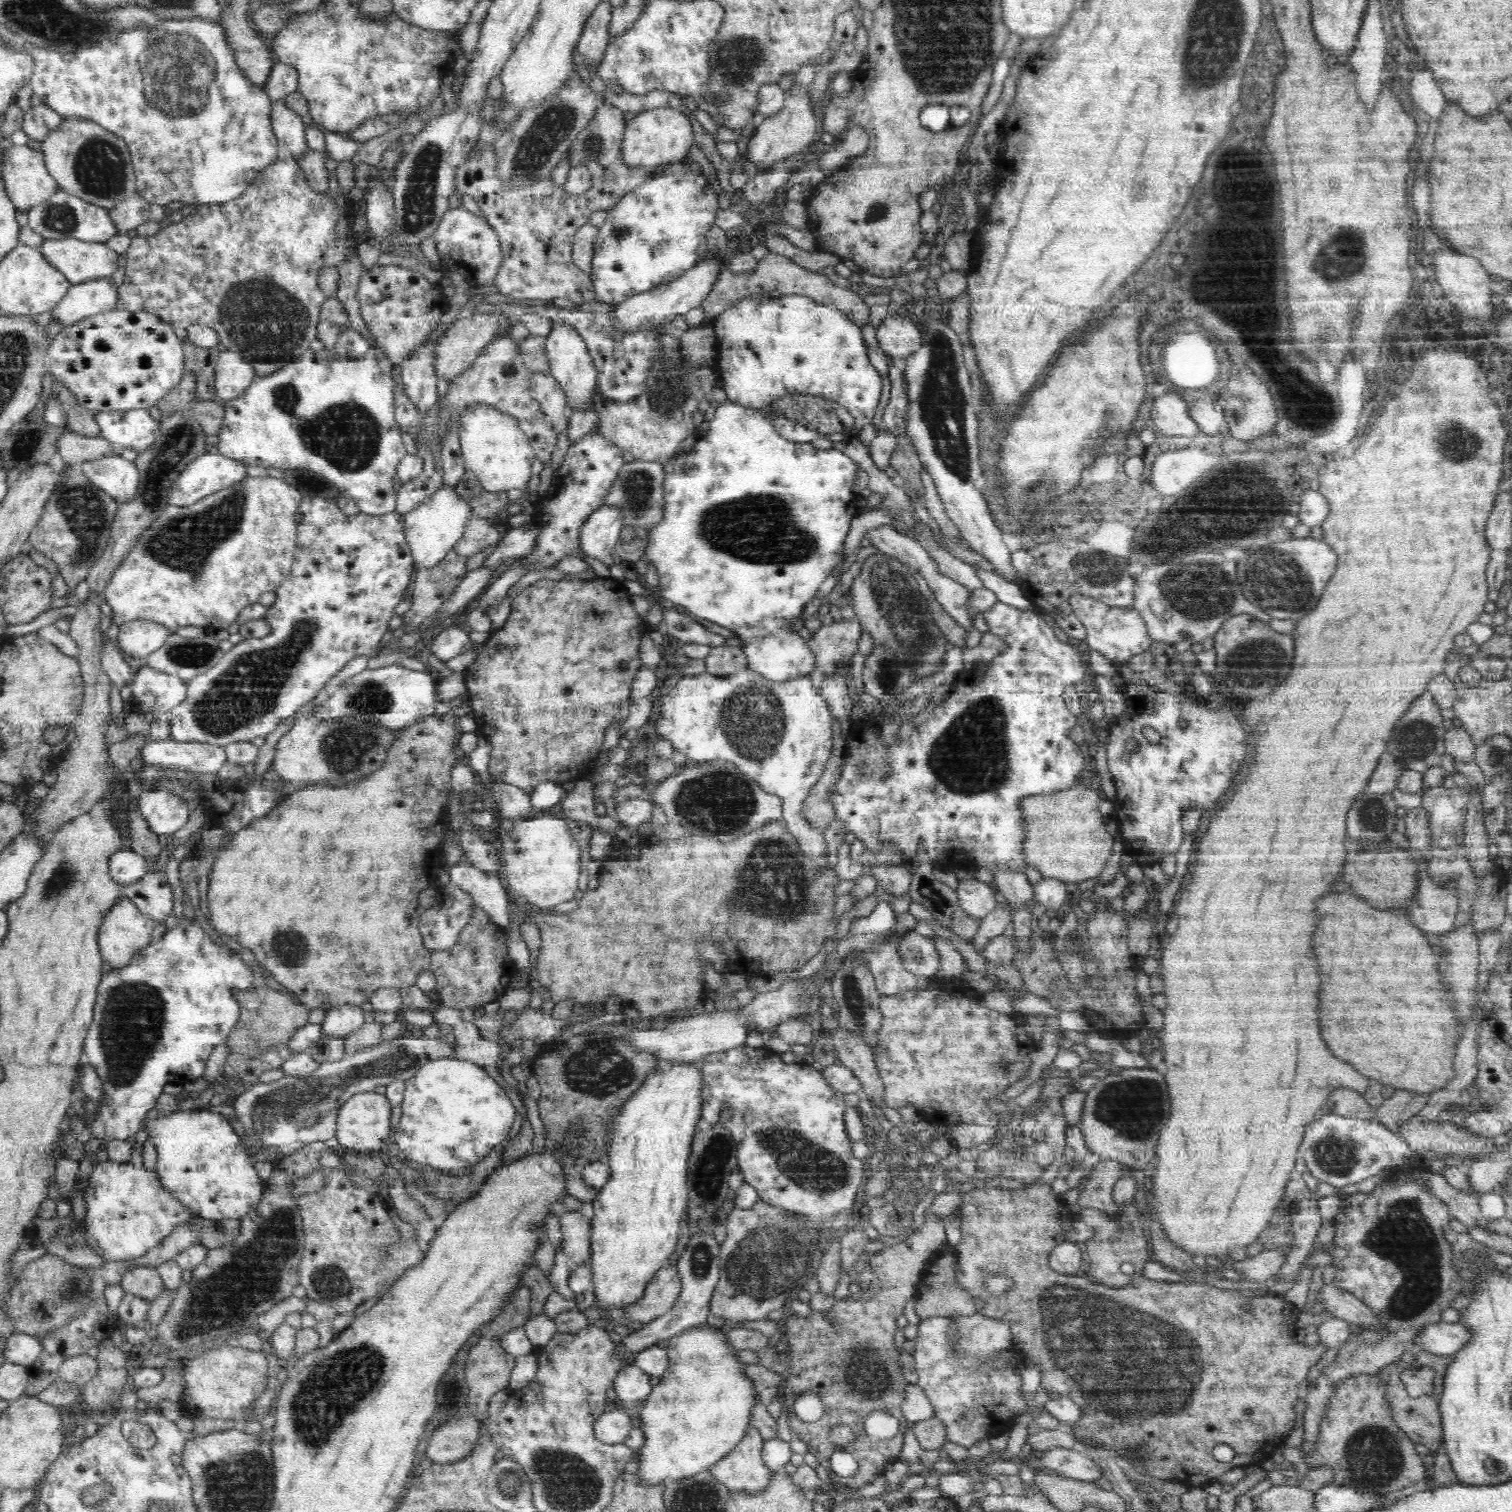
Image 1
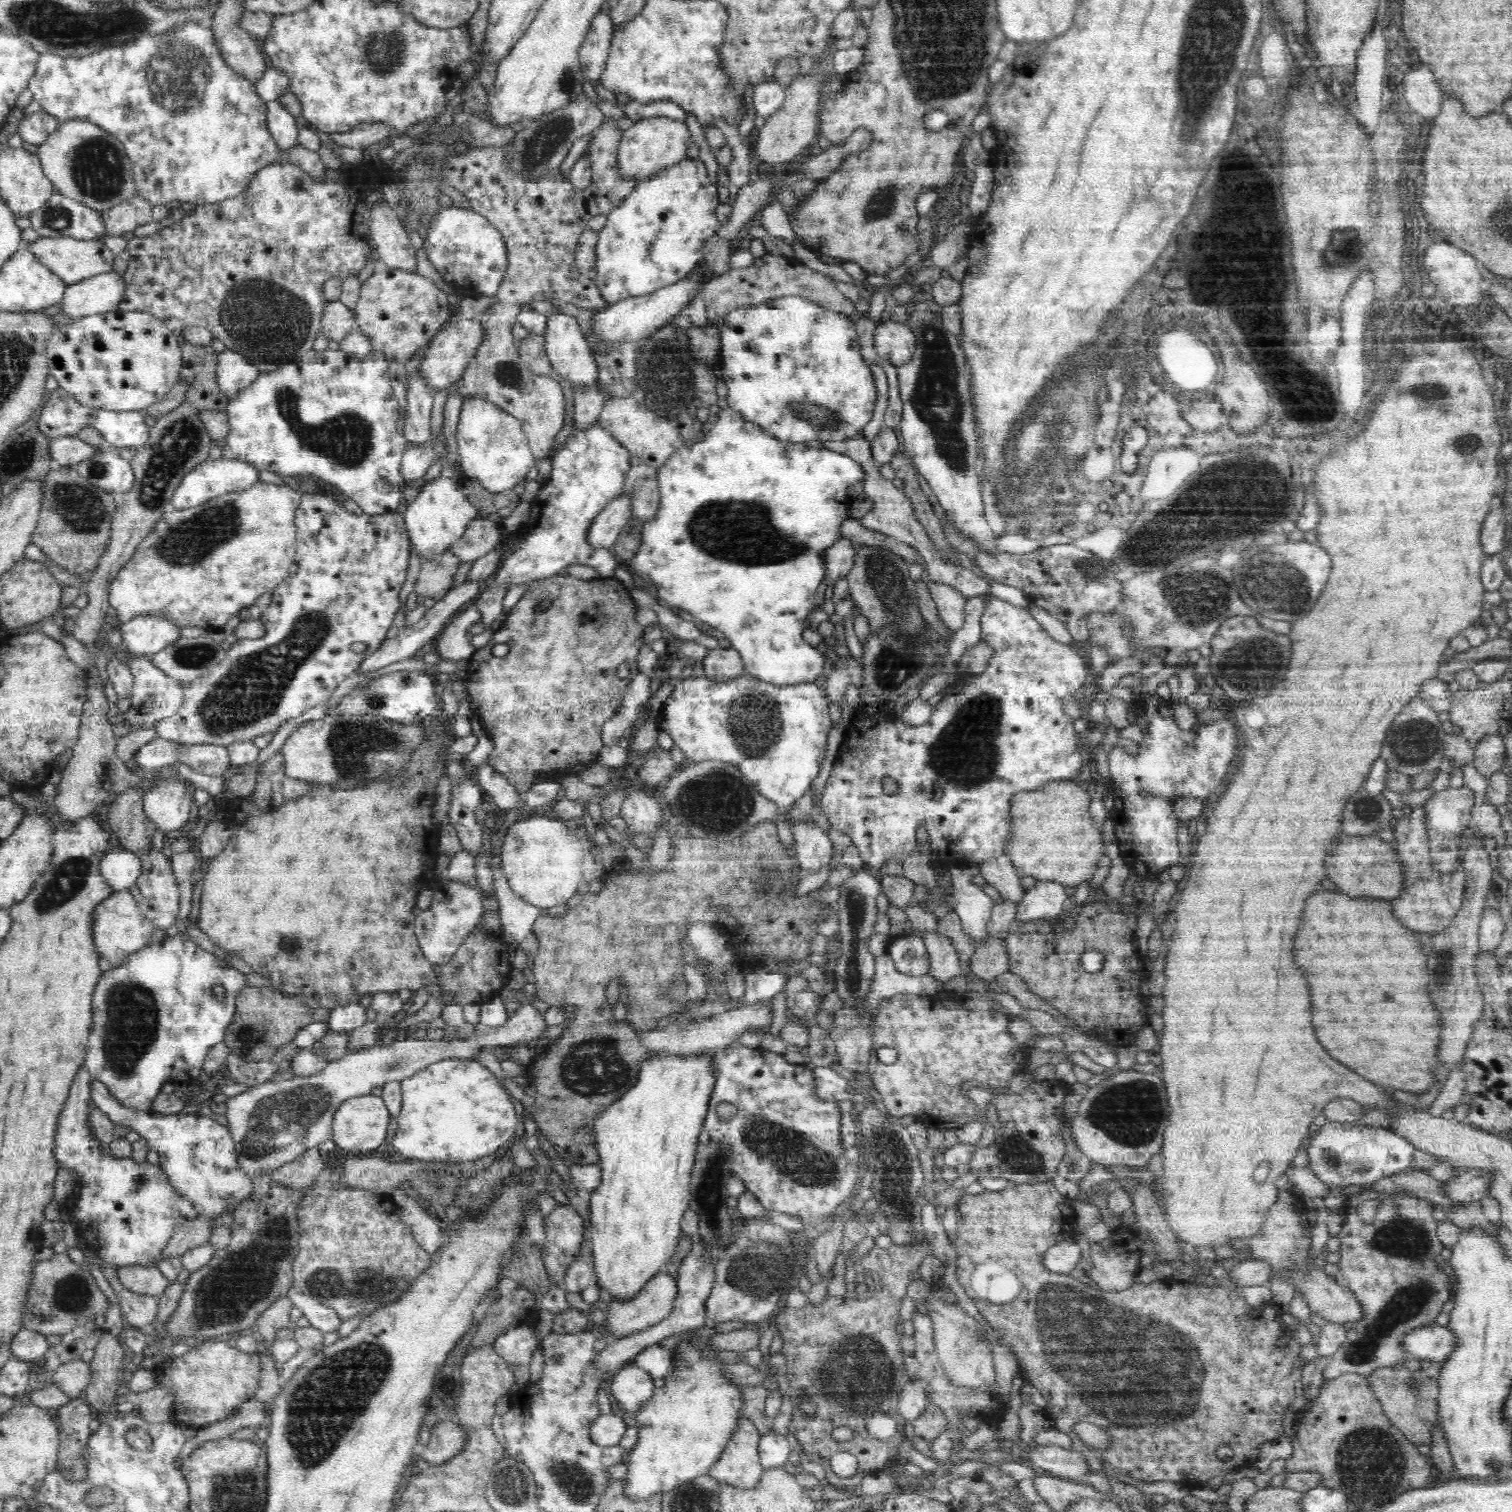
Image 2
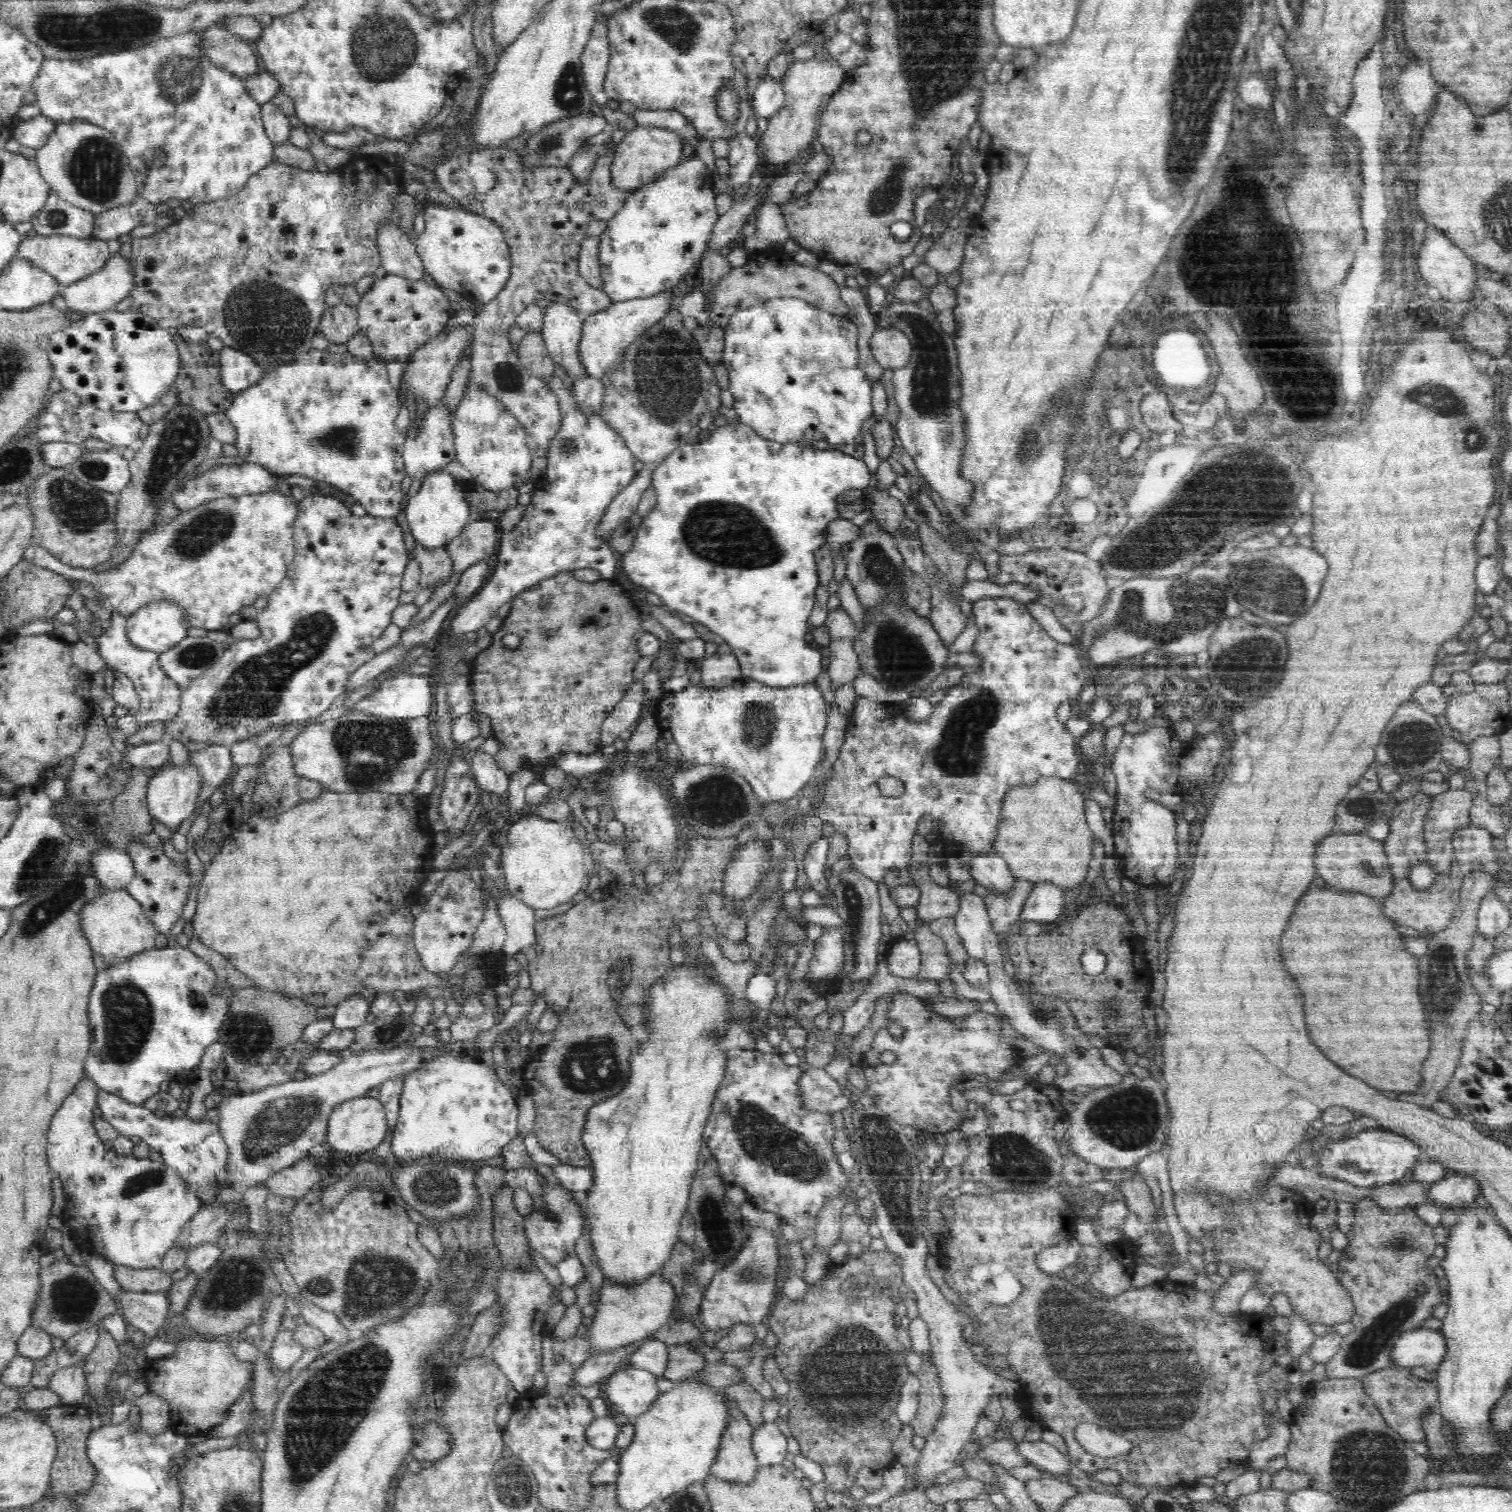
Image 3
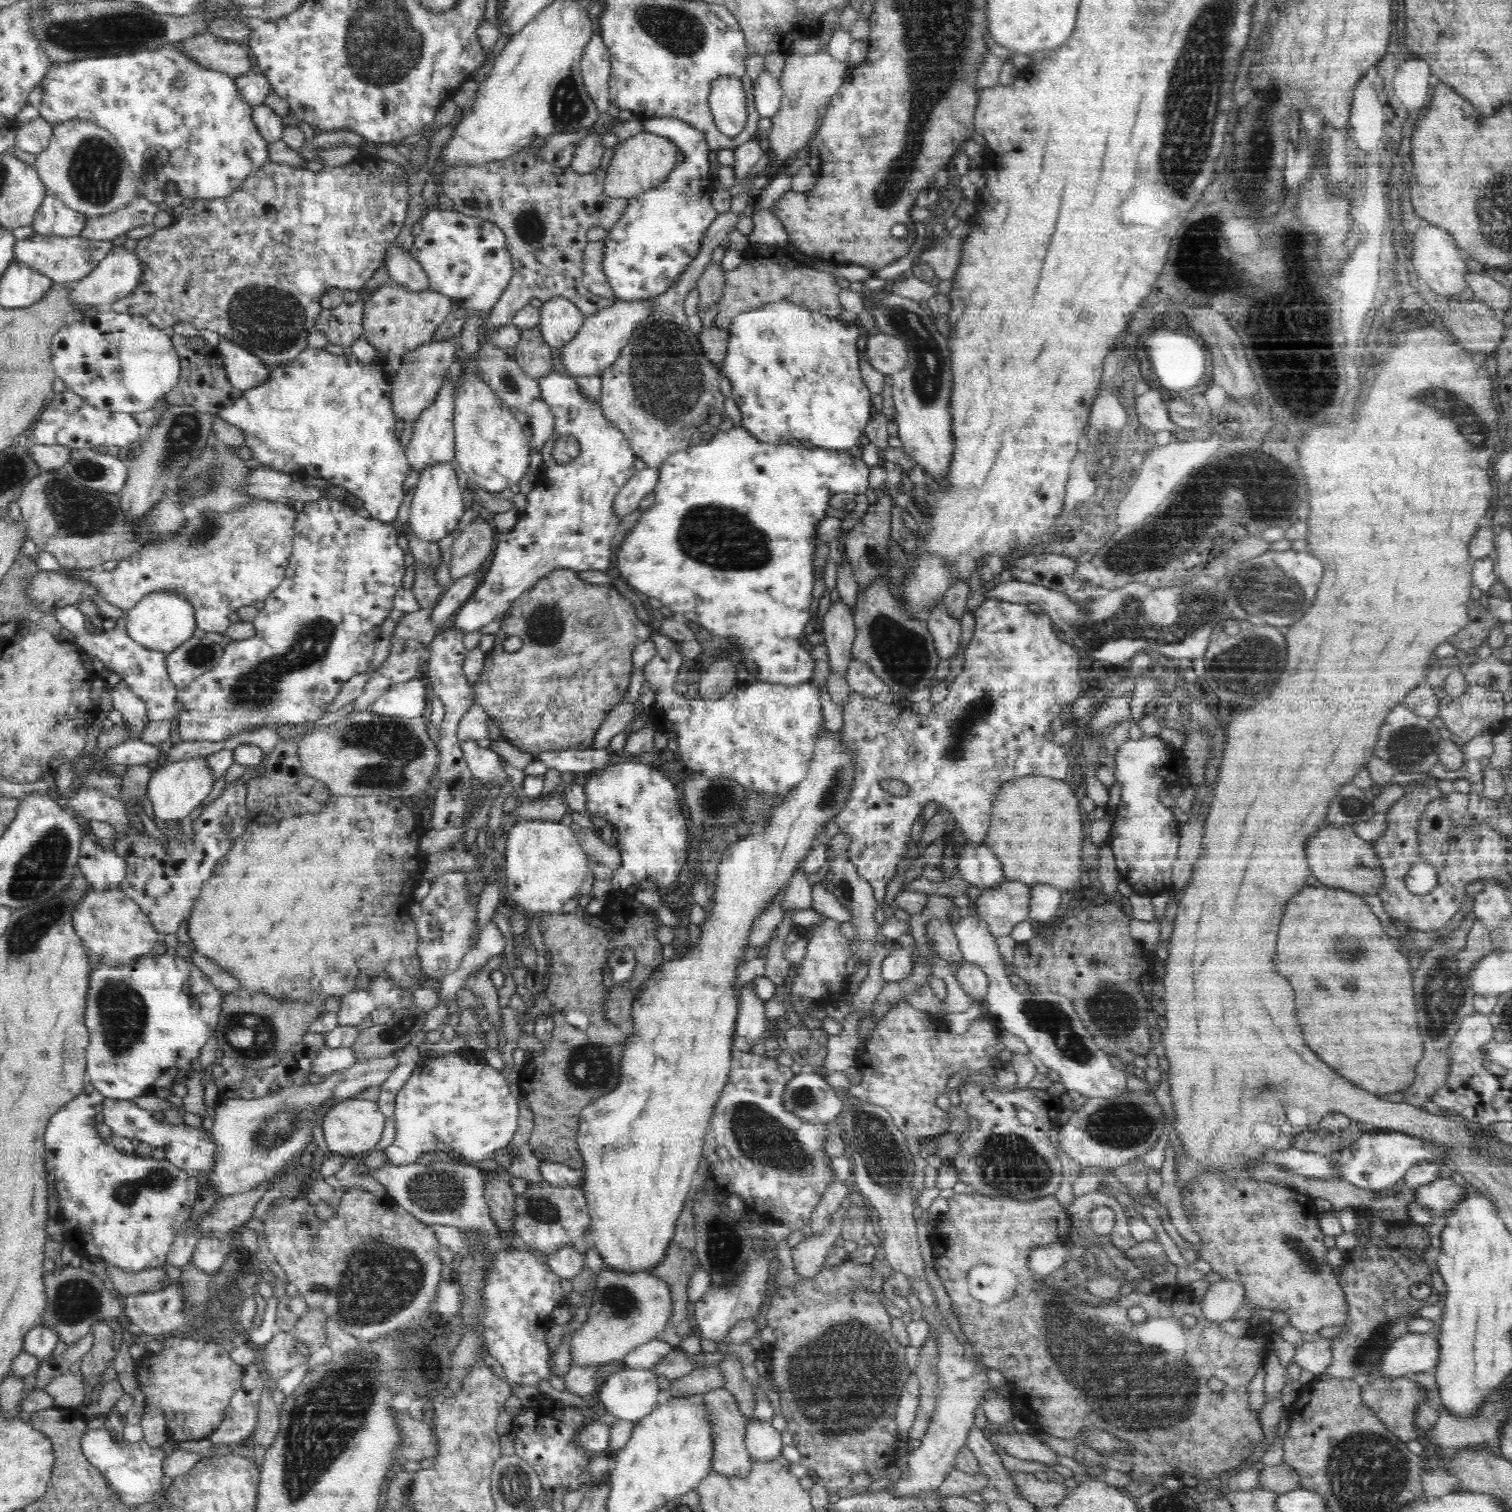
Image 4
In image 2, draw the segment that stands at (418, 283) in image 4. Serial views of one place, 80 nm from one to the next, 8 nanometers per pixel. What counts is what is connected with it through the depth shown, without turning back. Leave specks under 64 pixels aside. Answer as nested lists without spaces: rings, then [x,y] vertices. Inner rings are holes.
[[[380,194],[373,196],[369,227],[371,242],[379,260],[388,268],[417,272],[416,248],[410,243],[398,215]]]

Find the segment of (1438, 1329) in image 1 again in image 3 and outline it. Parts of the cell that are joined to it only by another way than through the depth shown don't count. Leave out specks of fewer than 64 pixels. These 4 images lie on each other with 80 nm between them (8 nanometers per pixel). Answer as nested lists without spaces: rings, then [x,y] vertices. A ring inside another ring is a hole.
[[[1415,1329],[1402,1334],[1392,1350],[1390,1365],[1397,1368],[1437,1366],[1446,1353],[1446,1339],[1441,1330]]]

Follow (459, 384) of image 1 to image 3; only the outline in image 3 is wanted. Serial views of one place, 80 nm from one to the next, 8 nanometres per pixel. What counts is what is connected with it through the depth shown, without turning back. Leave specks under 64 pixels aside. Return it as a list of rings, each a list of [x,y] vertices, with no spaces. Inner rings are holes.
[[[612,140],[597,146],[597,150],[599,158],[596,160],[596,166],[583,183],[578,182],[568,167],[524,167],[524,163],[520,161],[521,156],[508,149],[489,149],[468,154],[463,152],[457,157],[440,161],[434,168],[440,188],[458,202],[458,208],[491,220],[504,233],[511,256],[510,278],[498,296],[492,302],[484,304],[479,315],[475,316],[469,383],[496,397],[508,413],[520,422],[533,456],[545,456],[548,452],[552,438],[562,426],[562,415],[552,388],[548,387],[548,380],[531,376],[530,372],[521,366],[515,346],[508,340],[507,332],[515,324],[517,316],[528,305],[534,305],[538,300],[569,304],[588,316],[608,308],[613,303],[603,290],[590,286],[582,278],[577,264],[580,246],[587,236],[588,223],[592,220],[612,220],[631,194],[630,191],[618,190],[611,185],[611,164],[616,150]]]

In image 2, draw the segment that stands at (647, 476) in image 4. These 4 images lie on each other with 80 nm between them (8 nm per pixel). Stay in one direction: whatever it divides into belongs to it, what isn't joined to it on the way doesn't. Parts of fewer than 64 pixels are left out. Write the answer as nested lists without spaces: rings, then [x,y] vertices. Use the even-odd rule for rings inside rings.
[[[628,495],[613,498],[604,510],[592,520],[588,528],[588,542],[596,548],[611,549],[620,530],[632,517],[632,503]]]

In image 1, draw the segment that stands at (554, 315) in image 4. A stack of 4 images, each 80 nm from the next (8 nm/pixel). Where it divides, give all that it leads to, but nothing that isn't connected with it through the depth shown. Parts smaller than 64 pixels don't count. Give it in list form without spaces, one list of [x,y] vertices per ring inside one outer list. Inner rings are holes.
[[[553,323],[551,331],[546,336],[545,350],[549,359],[549,373],[564,392],[570,410],[576,412],[595,408],[594,398],[600,396],[597,389],[597,370],[578,331],[570,323]]]

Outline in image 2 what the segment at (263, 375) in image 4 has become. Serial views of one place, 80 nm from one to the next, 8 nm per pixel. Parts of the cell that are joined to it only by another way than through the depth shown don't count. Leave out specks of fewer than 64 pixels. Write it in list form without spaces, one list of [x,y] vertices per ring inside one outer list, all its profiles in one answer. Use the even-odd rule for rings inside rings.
[[[228,349],[219,352],[216,371],[218,387],[228,400],[236,398],[262,374],[242,354]]]

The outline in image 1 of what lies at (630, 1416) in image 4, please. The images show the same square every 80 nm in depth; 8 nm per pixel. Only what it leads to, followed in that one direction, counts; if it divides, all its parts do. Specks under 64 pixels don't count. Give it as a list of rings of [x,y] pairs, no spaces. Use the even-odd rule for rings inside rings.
[[[632,1362],[622,1366],[614,1380],[613,1389],[616,1391],[618,1399],[622,1400],[626,1410],[636,1412],[651,1394],[653,1386],[650,1384],[650,1377]]]

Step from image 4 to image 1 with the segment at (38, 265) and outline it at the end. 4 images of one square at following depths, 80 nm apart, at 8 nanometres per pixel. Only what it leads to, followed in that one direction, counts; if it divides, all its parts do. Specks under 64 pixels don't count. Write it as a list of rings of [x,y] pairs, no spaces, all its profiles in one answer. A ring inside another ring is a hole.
[[[72,237],[45,239],[39,251],[72,285],[112,276],[120,256],[105,242],[84,242]]]

